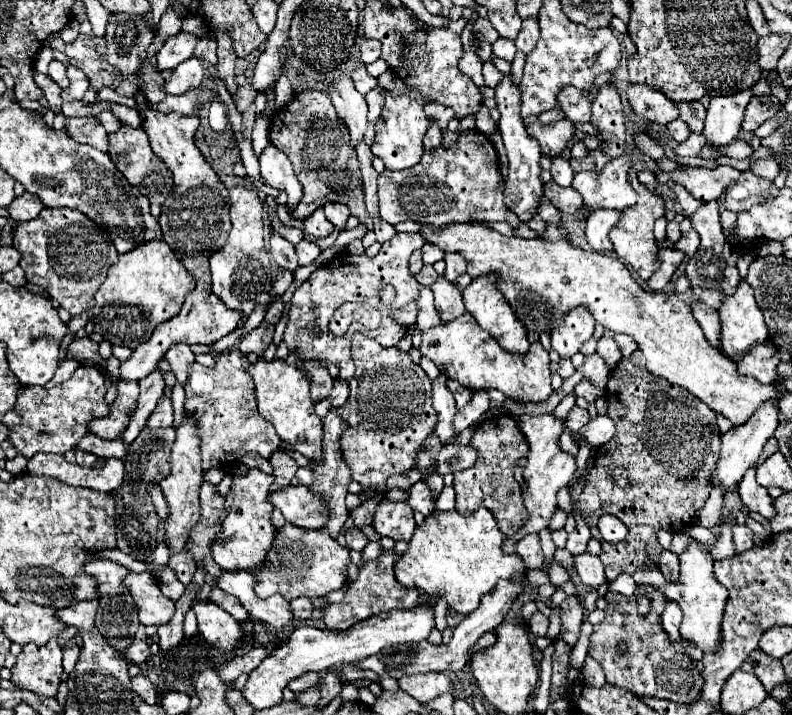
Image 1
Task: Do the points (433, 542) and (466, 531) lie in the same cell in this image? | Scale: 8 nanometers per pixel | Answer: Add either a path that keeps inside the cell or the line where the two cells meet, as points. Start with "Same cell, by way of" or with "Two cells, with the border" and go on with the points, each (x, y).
Same cell, by way of (449, 537)

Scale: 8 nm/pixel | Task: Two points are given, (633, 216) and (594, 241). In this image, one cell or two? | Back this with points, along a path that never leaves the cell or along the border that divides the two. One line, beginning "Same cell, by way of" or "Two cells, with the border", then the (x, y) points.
Two cells, with the border (613, 253), (613, 241), (610, 239), (609, 234), (610, 231), (614, 228), (614, 225), (618, 224), (618, 221), (622, 216), (622, 211)

